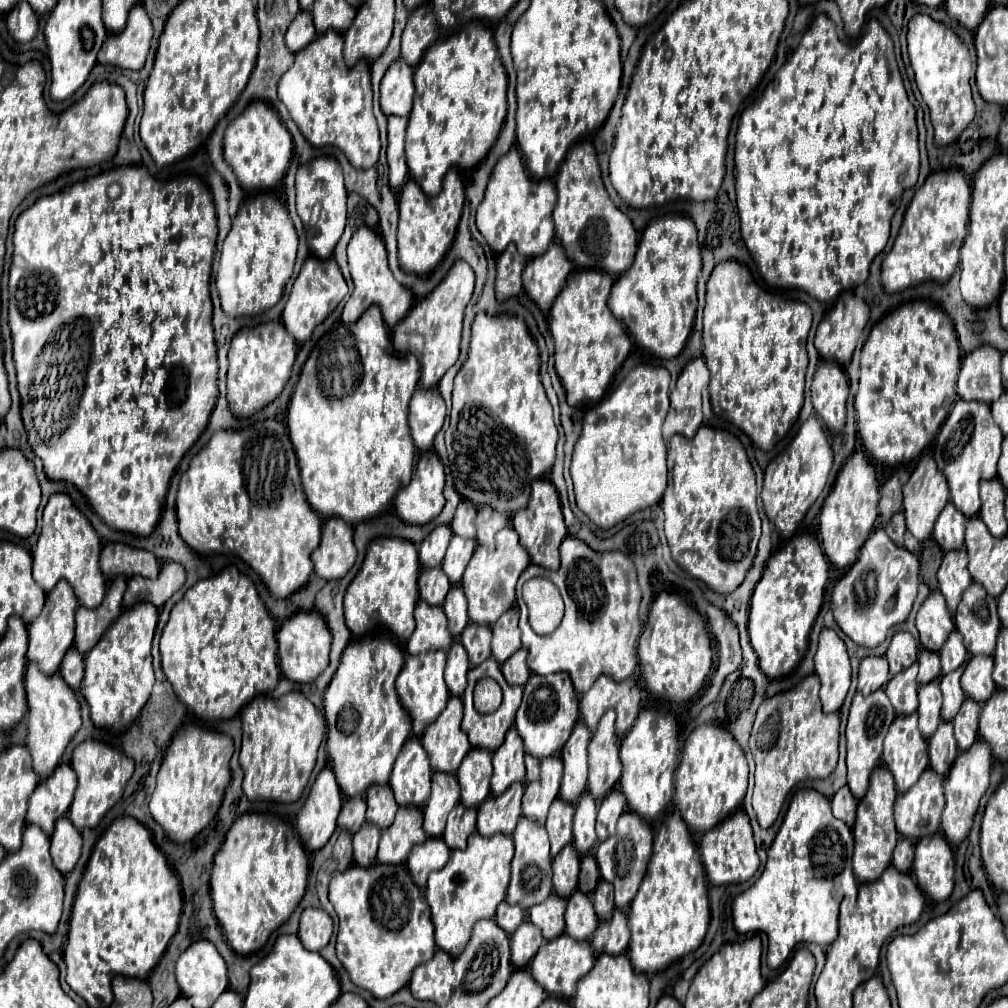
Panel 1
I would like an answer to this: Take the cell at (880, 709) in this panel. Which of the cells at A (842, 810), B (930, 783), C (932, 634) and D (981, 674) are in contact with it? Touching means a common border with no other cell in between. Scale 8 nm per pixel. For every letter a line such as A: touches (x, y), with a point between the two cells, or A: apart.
A: touches (851, 792)
B: apart
C: apart
D: apart

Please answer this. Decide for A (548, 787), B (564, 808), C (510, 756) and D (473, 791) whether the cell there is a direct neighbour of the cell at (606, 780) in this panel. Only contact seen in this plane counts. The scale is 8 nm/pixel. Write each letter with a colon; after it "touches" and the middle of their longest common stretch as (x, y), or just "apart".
A: apart
B: apart
C: apart
D: apart

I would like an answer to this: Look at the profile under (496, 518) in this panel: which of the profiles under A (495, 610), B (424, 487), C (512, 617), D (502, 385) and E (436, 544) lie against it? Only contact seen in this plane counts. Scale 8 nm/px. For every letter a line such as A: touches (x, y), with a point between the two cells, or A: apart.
A: touches (495, 538)
B: apart
C: apart
D: touches (495, 509)
E: apart

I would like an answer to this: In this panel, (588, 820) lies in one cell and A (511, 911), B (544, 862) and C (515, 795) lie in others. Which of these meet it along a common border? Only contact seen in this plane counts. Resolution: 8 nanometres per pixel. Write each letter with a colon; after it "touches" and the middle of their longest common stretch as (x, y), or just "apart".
A: apart
B: apart
C: apart

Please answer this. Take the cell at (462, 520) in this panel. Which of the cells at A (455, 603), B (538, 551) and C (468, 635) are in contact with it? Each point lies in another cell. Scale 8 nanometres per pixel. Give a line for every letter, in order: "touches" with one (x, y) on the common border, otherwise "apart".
A: apart
B: apart
C: apart

